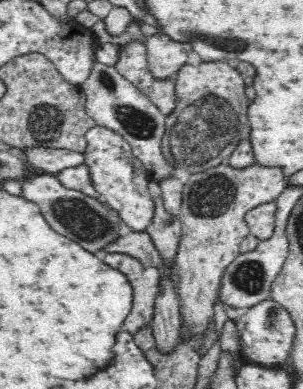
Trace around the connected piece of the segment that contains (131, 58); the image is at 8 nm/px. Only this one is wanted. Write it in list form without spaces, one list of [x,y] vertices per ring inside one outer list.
[[[129,39],[125,46],[120,46],[119,60],[114,67],[125,77],[131,81],[143,94],[147,95],[151,102],[159,108],[159,110],[167,118],[173,114],[173,110],[177,108],[177,91],[175,91],[175,77],[157,77],[148,69],[148,59],[145,54],[145,45],[139,39]]]

